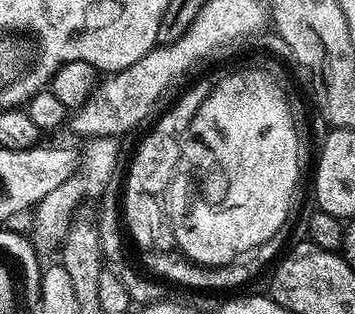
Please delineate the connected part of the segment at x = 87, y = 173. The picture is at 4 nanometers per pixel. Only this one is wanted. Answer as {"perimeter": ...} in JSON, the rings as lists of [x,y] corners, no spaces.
{"perimeter":[[[94,136],[86,139],[80,149],[78,163],[75,171],[51,194],[45,197],[36,207],[37,224],[35,226],[41,240],[45,244],[57,243],[64,239],[68,233],[71,220],[68,220],[71,210],[75,209],[78,202],[83,200],[96,201],[100,199],[114,174],[118,173],[120,141],[113,136]]]}

